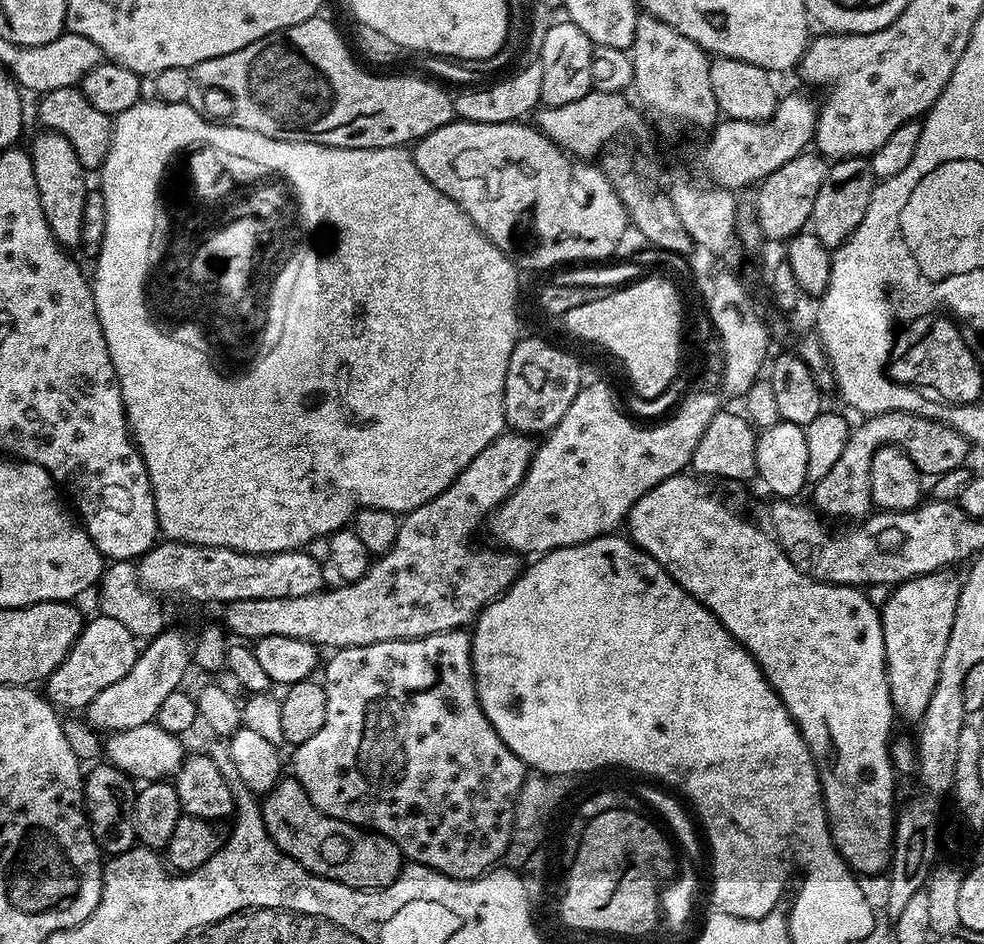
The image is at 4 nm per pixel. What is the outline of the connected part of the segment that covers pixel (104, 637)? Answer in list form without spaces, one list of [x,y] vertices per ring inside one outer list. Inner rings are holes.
[[[101,614],[89,619],[80,631],[80,636],[74,642],[70,654],[48,675],[46,681],[47,699],[51,700],[57,709],[80,708],[87,709],[88,703],[106,686],[114,686],[118,678],[126,678],[134,666],[138,655],[138,640],[132,636],[121,622],[114,621]]]

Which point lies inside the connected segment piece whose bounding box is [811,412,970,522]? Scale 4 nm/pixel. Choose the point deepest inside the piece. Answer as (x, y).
(935, 449)

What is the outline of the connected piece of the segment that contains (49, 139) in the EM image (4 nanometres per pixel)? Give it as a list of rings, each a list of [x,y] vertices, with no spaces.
[[[40,130],[32,140],[30,155],[34,182],[38,182],[42,198],[42,214],[46,214],[46,222],[56,241],[66,250],[75,249],[82,238],[82,206],[86,206],[86,194],[90,190],[90,184],[84,181],[86,170],[82,162],[78,162],[74,146],[70,146],[70,142],[66,142],[66,138],[57,132]]]

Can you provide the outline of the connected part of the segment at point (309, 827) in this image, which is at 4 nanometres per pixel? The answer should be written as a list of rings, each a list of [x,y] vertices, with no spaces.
[[[281,778],[277,782],[263,797],[262,811],[272,841],[307,872],[327,880],[365,890],[385,888],[400,877],[400,869],[406,863],[400,847],[390,838],[320,812],[294,778]]]

